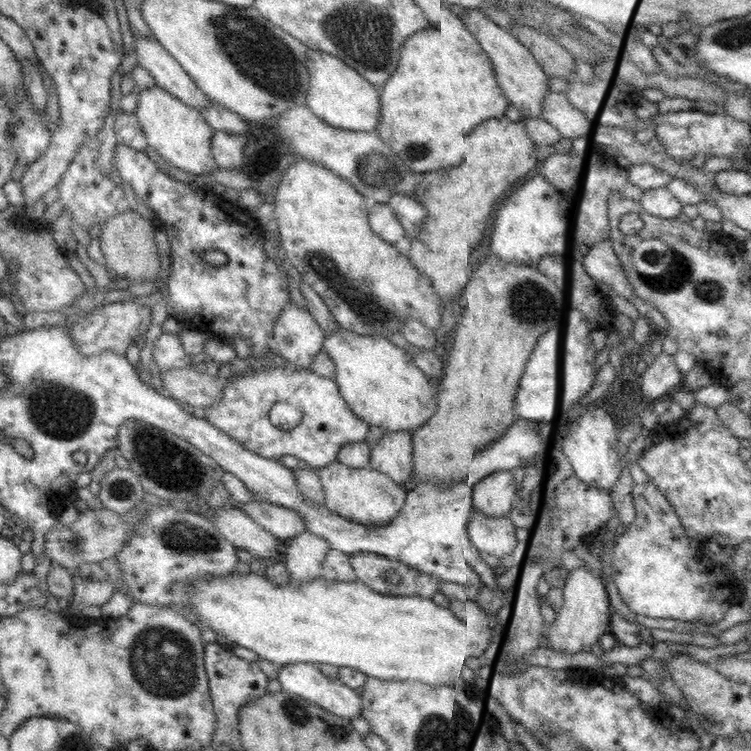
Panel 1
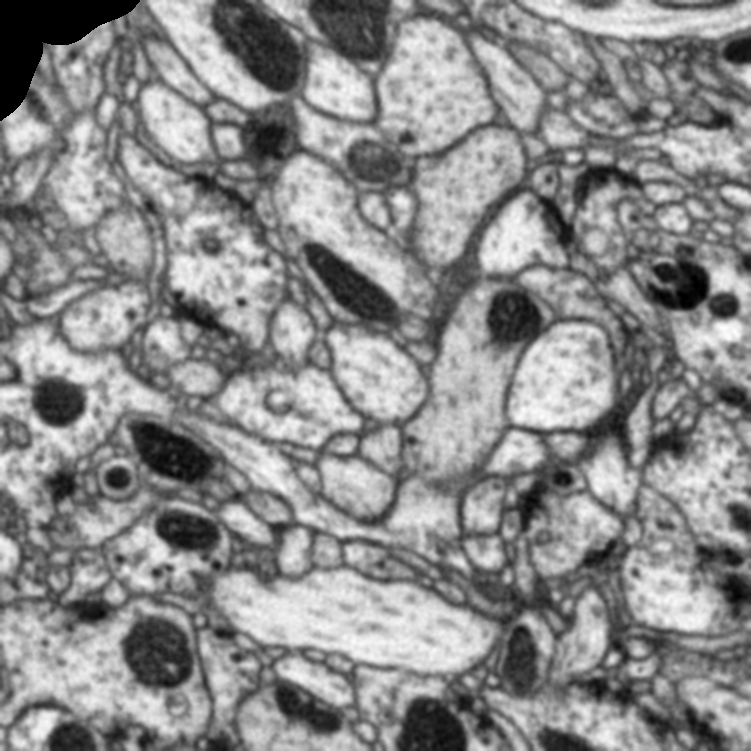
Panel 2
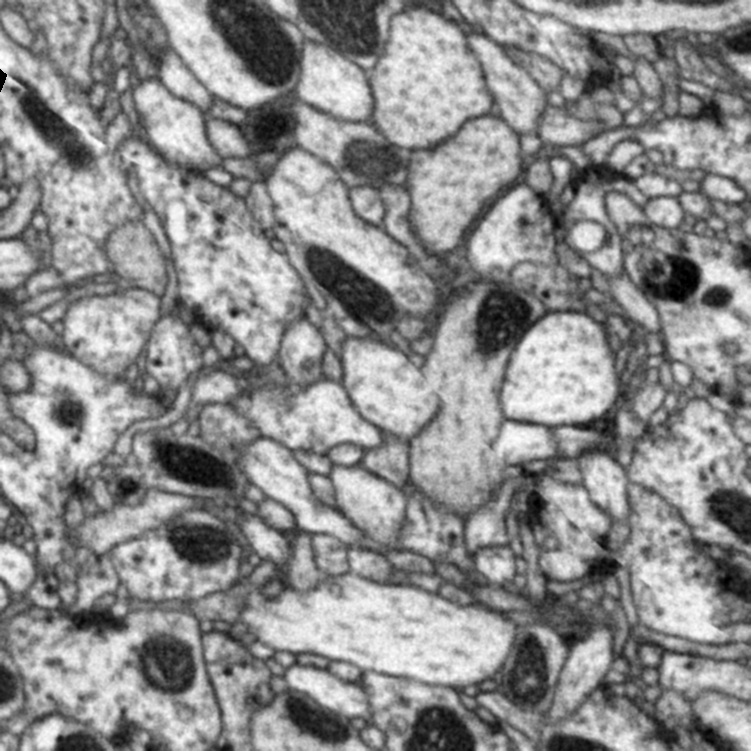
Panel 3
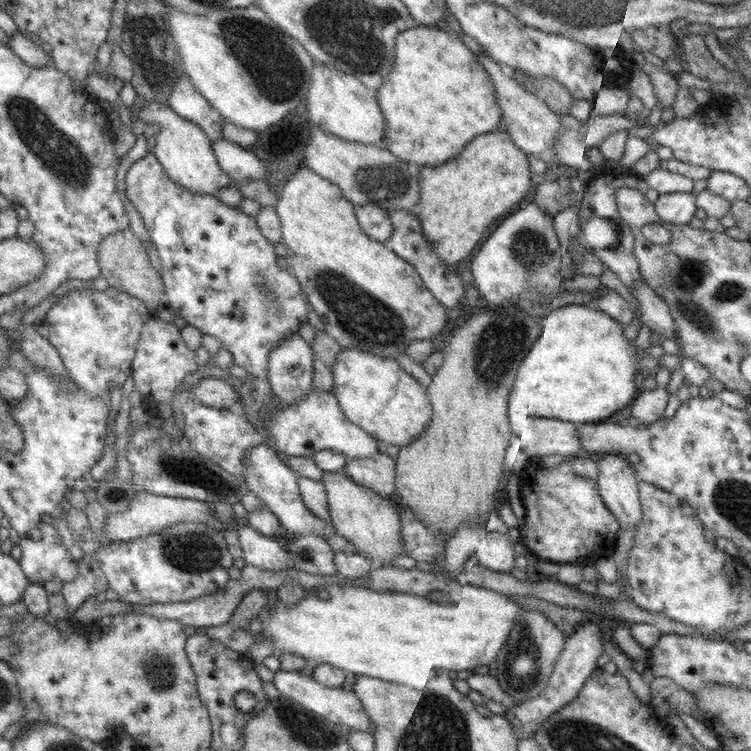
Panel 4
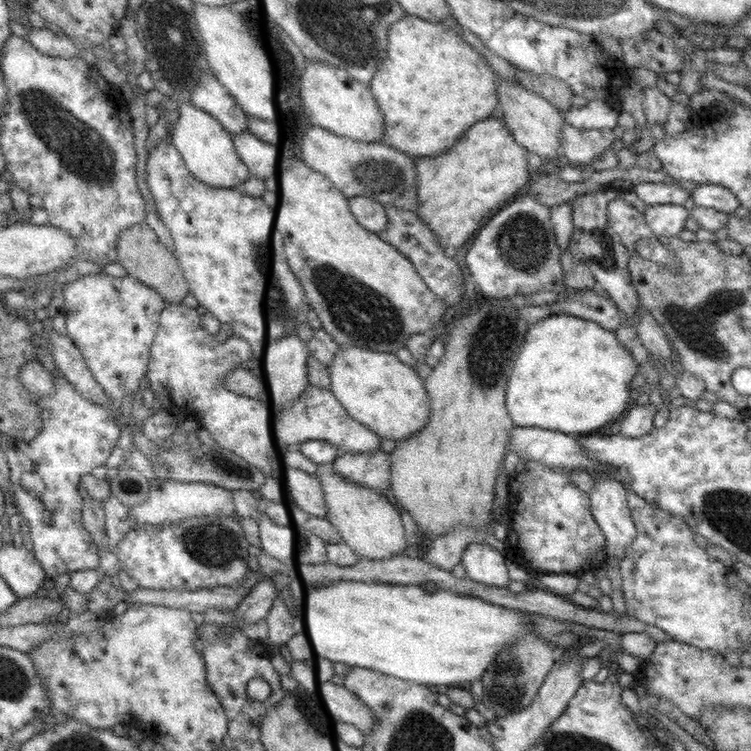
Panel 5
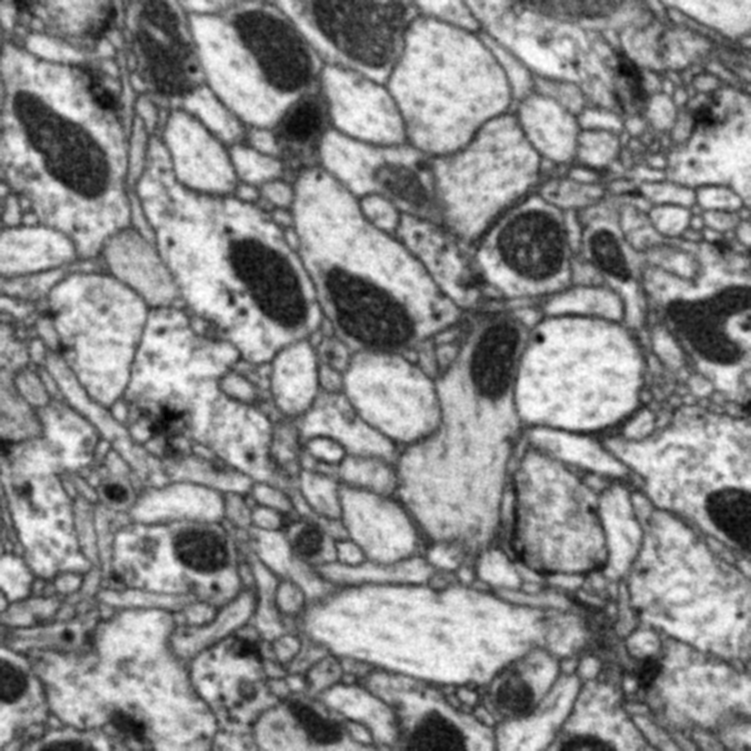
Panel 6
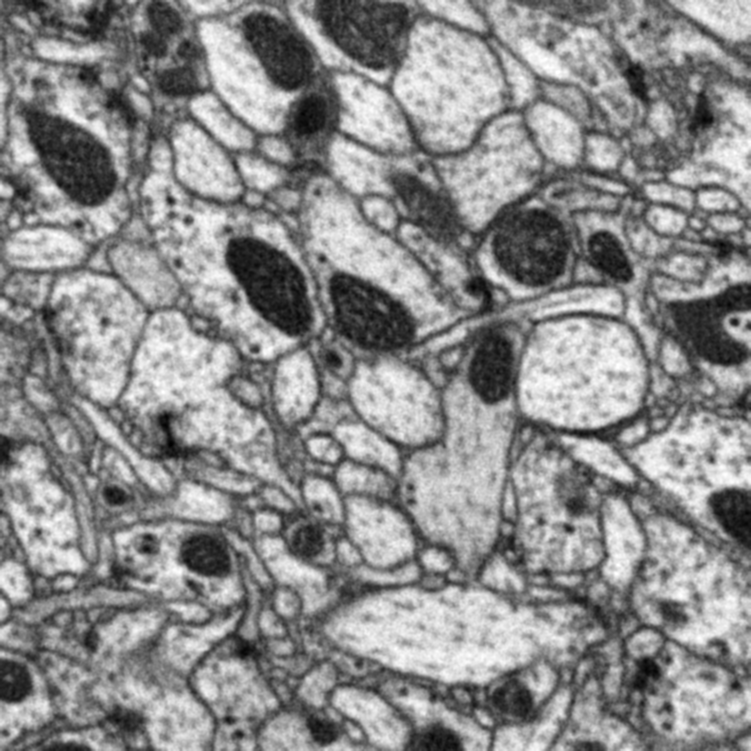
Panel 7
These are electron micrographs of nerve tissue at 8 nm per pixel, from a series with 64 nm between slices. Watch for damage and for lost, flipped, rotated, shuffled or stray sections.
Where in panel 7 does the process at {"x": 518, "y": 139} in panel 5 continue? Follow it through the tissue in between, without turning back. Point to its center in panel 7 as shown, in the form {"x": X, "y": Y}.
{"x": 559, "y": 138}

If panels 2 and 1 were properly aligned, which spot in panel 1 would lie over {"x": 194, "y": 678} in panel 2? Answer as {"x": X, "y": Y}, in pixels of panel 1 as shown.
{"x": 199, "y": 691}

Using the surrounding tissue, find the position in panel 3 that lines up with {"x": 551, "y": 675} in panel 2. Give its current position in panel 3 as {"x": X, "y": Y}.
{"x": 559, "y": 682}

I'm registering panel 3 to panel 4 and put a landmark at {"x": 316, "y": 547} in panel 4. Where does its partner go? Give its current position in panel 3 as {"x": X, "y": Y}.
{"x": 327, "y": 543}

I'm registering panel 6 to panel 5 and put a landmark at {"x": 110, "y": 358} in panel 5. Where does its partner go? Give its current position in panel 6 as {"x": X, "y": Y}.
{"x": 96, "y": 360}

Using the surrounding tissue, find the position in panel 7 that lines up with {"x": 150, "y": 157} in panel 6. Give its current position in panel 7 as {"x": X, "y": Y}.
{"x": 150, "y": 157}

